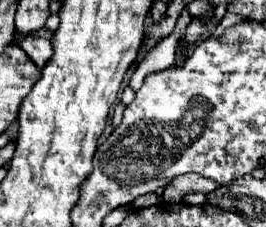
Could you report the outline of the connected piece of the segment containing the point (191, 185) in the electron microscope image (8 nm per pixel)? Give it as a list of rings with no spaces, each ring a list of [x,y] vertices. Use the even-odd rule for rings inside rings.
[[[181,174],[177,178],[173,178],[169,182],[169,186],[165,186],[163,192],[163,202],[183,202],[183,198],[191,192],[203,192],[209,194],[217,188],[217,182],[209,180],[209,178],[201,178],[199,174]]]

